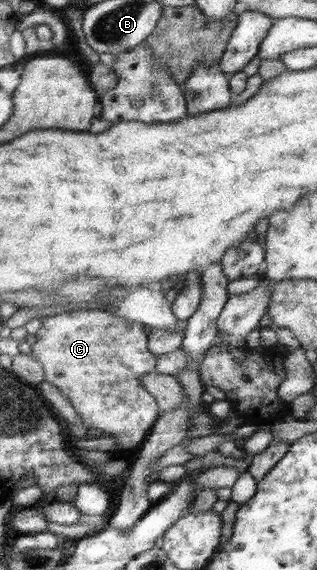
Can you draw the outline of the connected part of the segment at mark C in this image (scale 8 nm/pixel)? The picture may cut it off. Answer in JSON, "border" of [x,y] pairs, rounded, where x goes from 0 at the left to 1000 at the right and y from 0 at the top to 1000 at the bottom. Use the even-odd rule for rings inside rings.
{"border":[[[230,540],[136,561],[136,575],[114,588],[117,598],[101,605],[98,618],[142,644],[142,670],[192,681],[192,691],[256,726],[274,753],[322,754],[325,765],[363,770],[372,782],[366,796],[385,798],[416,786],[435,786],[508,725],[492,702],[445,677],[445,667],[435,667],[448,656],[489,649],[492,642],[492,626],[464,609],[467,589],[451,582],[451,568],[401,565],[309,540]]]}

